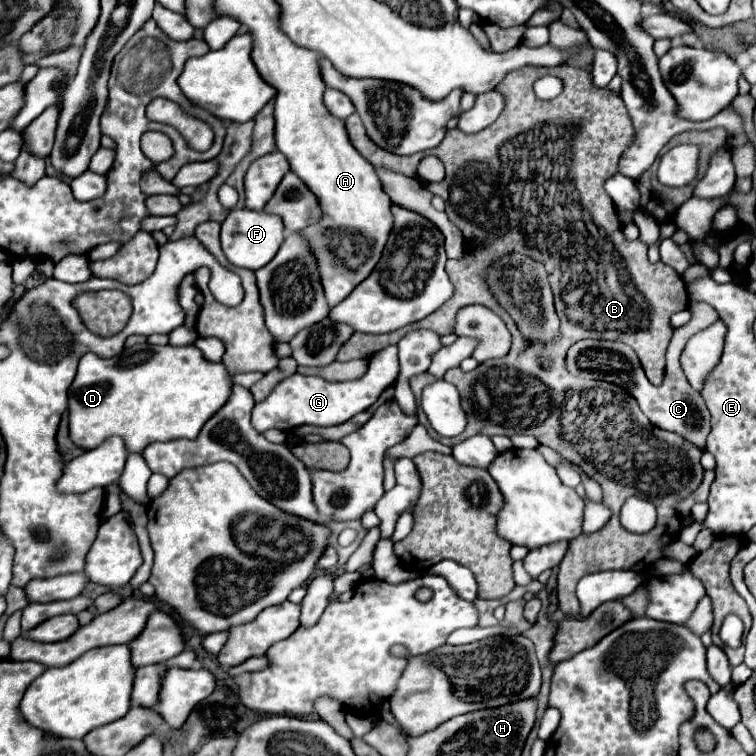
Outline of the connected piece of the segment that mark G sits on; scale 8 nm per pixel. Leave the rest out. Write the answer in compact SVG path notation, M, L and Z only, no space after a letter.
M397 346L383 348L369 360L369 370L363 378L349 380L349 382L327 382L319 376L303 376L293 374L285 380L281 380L275 390L269 394L267 400L261 404L255 404L253 408L253 426L259 432L265 432L269 428L279 428L285 432L291 432L291 428L301 424L315 424L315 426L337 426L353 418L355 414L367 410L381 392L395 384L399 376L399 358L397 358Z

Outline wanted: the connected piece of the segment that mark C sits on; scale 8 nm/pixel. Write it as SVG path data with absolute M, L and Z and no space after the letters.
M691 302L689 304L689 310L693 312L693 318L691 322L687 322L685 326L677 328L673 332L673 340L669 344L669 350L667 350L667 370L665 370L665 380L661 386L653 386L641 364L639 364L639 358L635 354L633 348L629 348L627 344L619 342L619 340L579 340L577 344L573 344L569 348L569 354L567 354L567 368L571 374L579 376L579 378L589 378L589 380L605 380L605 382L613 382L617 386L623 386L627 388L639 402L643 414L659 428L663 430L669 430L669 432L675 432L675 434L681 434L685 440L693 442L695 446L699 446L701 450L705 450L705 440L707 440L707 434L711 430L709 426L709 410L705 406L705 400L699 392L695 392L691 388L691 384L687 382L683 370L681 370L681 364L679 364L679 356L689 340L689 336L705 330L709 324L713 324L715 320L719 320L719 314L713 306L705 304L705 302Z

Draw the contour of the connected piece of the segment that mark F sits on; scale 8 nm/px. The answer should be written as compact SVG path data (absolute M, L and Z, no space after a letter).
M233 208L227 220L221 224L221 246L227 260L235 266L257 270L273 260L279 246L283 244L283 222L279 216L271 216L267 212L255 212L249 208Z

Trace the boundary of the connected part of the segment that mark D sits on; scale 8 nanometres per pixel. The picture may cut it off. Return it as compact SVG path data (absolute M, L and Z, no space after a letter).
M135 344L123 350L117 358L99 358L85 354L79 362L77 376L69 390L69 434L77 446L87 450L97 448L111 436L121 436L129 452L143 452L153 442L167 442L175 438L195 438L203 424L227 404L233 380L221 362L209 362L201 350L193 346L151 346Z

